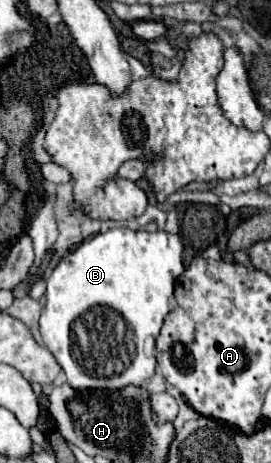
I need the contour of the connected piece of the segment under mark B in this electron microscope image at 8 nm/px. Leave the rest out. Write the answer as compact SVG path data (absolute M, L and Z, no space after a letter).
M112 228L84 240L52 270L46 280L48 288L44 294L46 306L40 316L40 334L74 390L122 390L126 386L144 386L154 376L154 342L164 316L176 306L174 282L184 272L182 250L184 246L178 234Z

